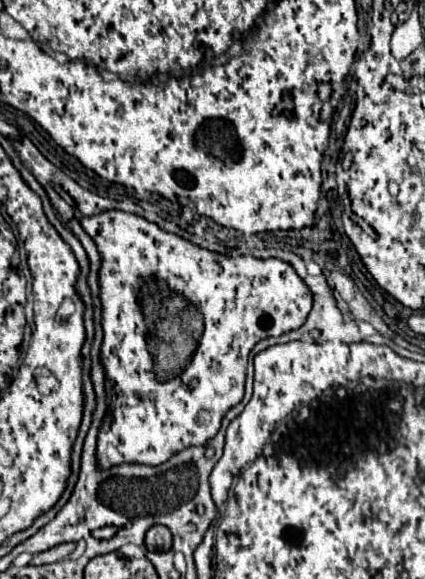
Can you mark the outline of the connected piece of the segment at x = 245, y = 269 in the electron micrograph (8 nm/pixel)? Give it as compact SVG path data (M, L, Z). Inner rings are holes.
M105 210L101 214L95 214L95 216L83 216L79 220L79 224L83 226L83 230L93 238L99 254L101 254L101 266L99 266L99 288L101 288L101 294L99 294L99 300L101 300L102 306L102 329L103 329L103 343L100 350L101 360L105 369L107 382L105 383L105 393L108 405L108 413L111 414L111 420L107 424L107 428L103 426L99 430L99 438L97 438L97 462L99 462L99 470L107 470L111 466L117 466L117 464L123 464L123 462L135 462L135 464L145 464L145 466L159 466L163 462L167 462L167 458L171 458L171 454L177 454L179 450L185 450L187 446L205 446L221 428L221 420L223 416L233 408L237 406L241 400L243 400L243 388L245 388L245 374L247 374L247 358L253 350L253 346L263 340L263 338L269 338L269 336L281 336L281 334L287 334L291 330L297 330L299 326L303 326L303 322L307 320L307 314L311 312L311 290L307 290L307 284L299 278L299 274L295 274L293 266L283 262L283 260L277 260L277 258L255 258L255 256L237 256L237 258L231 258L231 256L225 256L225 254L219 254L219 252L211 252L211 250L205 250L201 246L195 246L191 244L189 240L177 236L177 234L169 234L165 230L161 230L157 224L145 220L143 216L137 216L137 214L131 214L131 212L123 212L123 210ZM151 278L161 278L165 280L165 284L175 290L177 294L185 296L187 300L191 300L205 316L205 330L203 330L203 336L201 336L201 342L199 342L199 348L191 360L191 364L185 368L185 372L171 380L171 382L157 382L155 380L155 374L153 374L153 360L151 360L151 352L149 352L149 344L147 340L143 340L143 334L147 332L147 324L145 324L145 318L143 318L143 312L139 308L139 294L141 294L141 286Z

